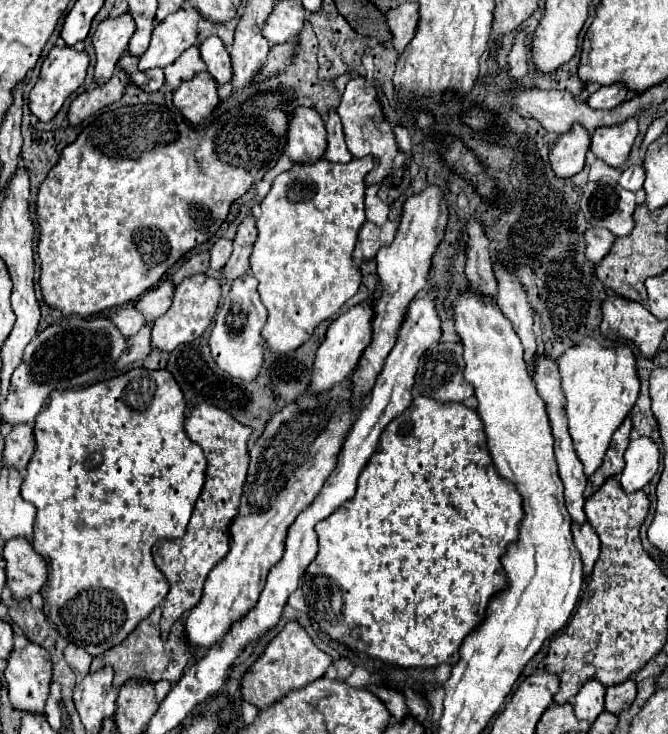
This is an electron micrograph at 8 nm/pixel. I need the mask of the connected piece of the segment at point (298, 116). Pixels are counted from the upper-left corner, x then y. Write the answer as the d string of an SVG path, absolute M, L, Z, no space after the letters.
M305 106L295 108L285 148L289 160L295 164L313 164L323 156L325 148L327 148L327 132L317 110Z

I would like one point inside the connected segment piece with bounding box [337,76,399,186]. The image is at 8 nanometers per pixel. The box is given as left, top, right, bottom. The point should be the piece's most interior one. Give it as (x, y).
(367, 133)

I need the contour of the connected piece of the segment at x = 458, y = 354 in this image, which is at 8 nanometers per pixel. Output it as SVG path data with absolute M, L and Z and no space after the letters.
M441 342L431 346L419 362L419 370L415 376L413 392L417 396L427 396L439 402L463 402L473 396L473 386L463 378L463 348L457 342Z

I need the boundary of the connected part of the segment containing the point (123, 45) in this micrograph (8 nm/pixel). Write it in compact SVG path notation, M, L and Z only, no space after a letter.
M125 14L117 18L105 18L95 34L93 34L93 48L95 48L95 82L101 86L113 76L119 56L127 50L129 38L135 32L135 22Z

